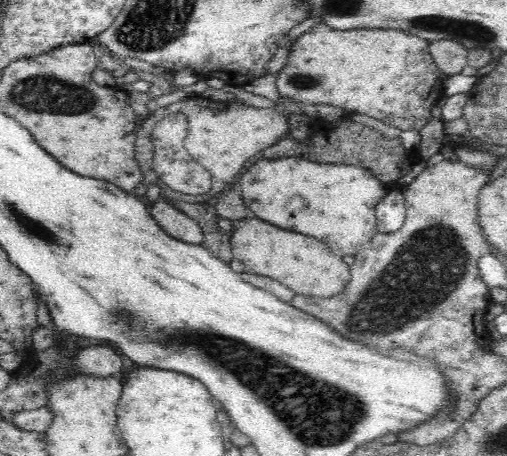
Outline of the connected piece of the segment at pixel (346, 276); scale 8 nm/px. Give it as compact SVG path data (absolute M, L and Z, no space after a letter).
M257 218L235 220L232 224L232 253L234 258L243 262L244 270L278 280L296 295L331 298L342 292L351 278L350 266L317 238L281 230Z

